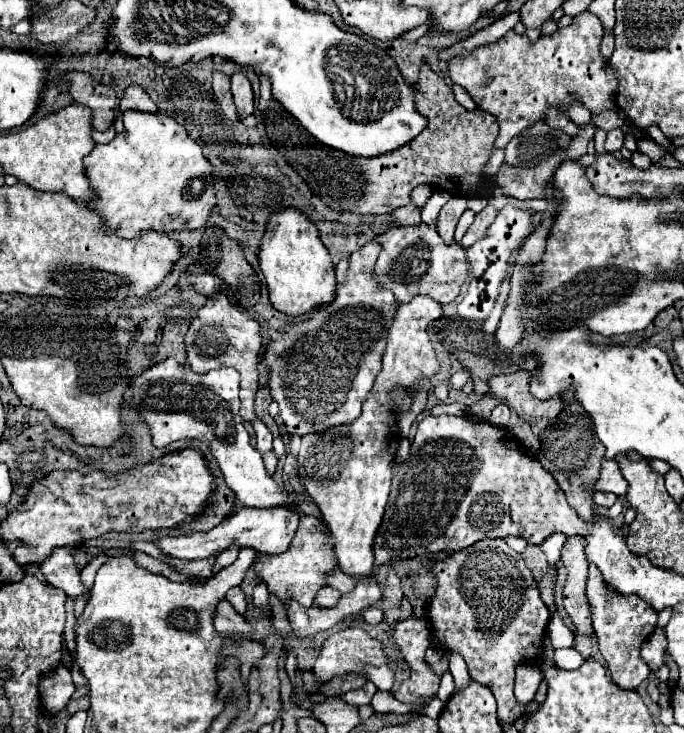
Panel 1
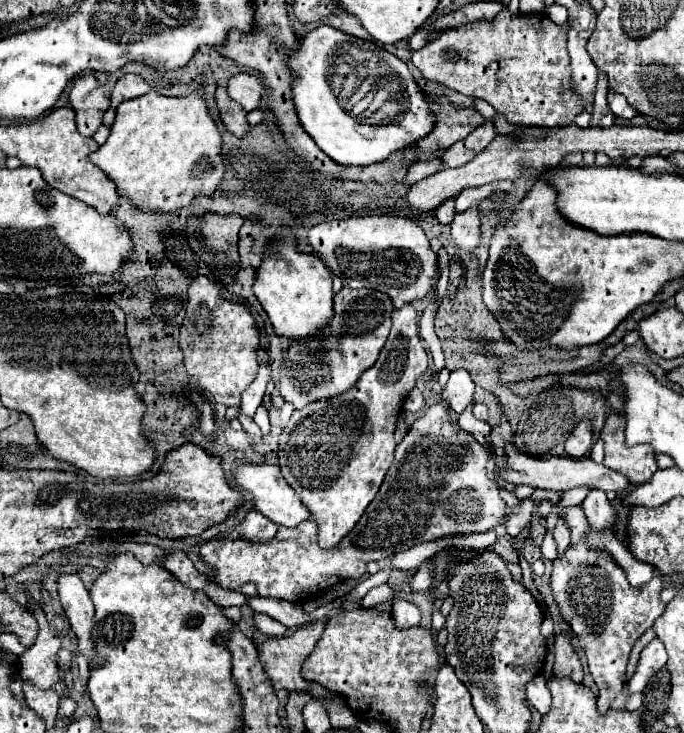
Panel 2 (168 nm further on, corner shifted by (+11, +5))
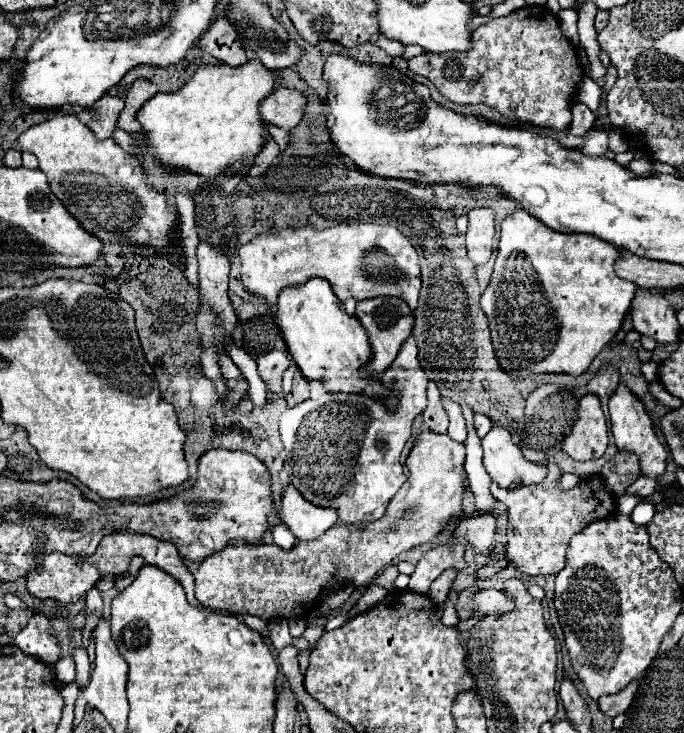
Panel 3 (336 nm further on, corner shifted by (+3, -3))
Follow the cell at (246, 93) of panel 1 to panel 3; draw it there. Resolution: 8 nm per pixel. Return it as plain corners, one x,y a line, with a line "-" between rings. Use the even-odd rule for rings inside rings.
276,87
264,101
258,103
258,111
266,123
292,131
302,119
304,105
306,97
300,91

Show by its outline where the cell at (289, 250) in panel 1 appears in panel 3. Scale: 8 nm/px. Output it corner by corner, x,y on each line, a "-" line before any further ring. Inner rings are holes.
314,277
300,285
300,289
284,289
280,291
276,303
276,323
280,333
284,335
286,347
302,371
306,379
322,381
328,391
344,391
344,393
364,393
364,395
380,395
388,393
386,387
376,383
374,377
360,377
358,369
368,361
372,349
366,337
364,327
358,319
348,315
342,309
340,299
332,293
328,281
320,281

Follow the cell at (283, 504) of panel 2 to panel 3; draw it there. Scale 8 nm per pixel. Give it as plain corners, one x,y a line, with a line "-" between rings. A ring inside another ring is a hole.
286,485
280,495
280,521
292,529
292,533
302,541
312,541
320,537
326,529
336,525
338,515
334,509
322,509
306,501
294,485

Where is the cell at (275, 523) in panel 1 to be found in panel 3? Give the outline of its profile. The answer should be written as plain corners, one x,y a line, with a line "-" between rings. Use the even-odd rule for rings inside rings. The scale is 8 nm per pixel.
278,523
278,525
272,527
272,537
274,537
274,543
280,545
282,549
290,549
290,547
294,547
296,541
298,541
284,523

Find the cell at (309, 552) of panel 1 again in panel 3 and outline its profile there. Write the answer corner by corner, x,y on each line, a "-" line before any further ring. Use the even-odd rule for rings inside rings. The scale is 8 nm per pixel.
422,433
408,459
406,459
406,467
408,467
408,479
406,483
400,487
400,491
392,497
392,501
388,503
388,509
384,513
382,519
372,521
370,525
366,525
364,529
360,529
360,533
356,533
356,527
352,525
342,525
336,523
332,529
328,529
328,533
320,535
314,541
298,541
292,549
280,549
274,543
260,543
260,545
226,545
222,551
206,557
198,571
194,573
196,579
196,599
202,605
208,607
218,607
218,609
226,609
238,615
256,615
264,621
268,619
292,619
292,617
304,617
310,615
318,603
322,595
324,595
324,585
328,585
328,581
332,581
332,573
336,573
336,577
348,577
348,581
354,583
356,589
362,589
366,585
372,583
372,579
384,569
388,567
400,553
410,551
418,545
424,543
432,543
436,541
436,537
450,525
460,525
460,521
466,519
464,515
464,495
466,495
466,471
464,471
464,445
452,441
448,435
438,435
438,433

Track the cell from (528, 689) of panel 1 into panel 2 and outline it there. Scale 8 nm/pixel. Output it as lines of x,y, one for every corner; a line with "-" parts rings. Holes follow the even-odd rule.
542,675
534,677
528,685
526,685
526,695
528,695
528,701
530,705
534,705
540,715
546,715
550,711
550,705
552,705
552,697
550,697
550,691
546,687
546,679

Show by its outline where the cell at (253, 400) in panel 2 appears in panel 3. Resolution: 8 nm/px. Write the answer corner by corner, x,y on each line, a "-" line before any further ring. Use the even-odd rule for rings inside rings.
270,351
258,357
258,375
266,385
268,395
276,395
282,389
282,373
288,369
290,359
286,351

